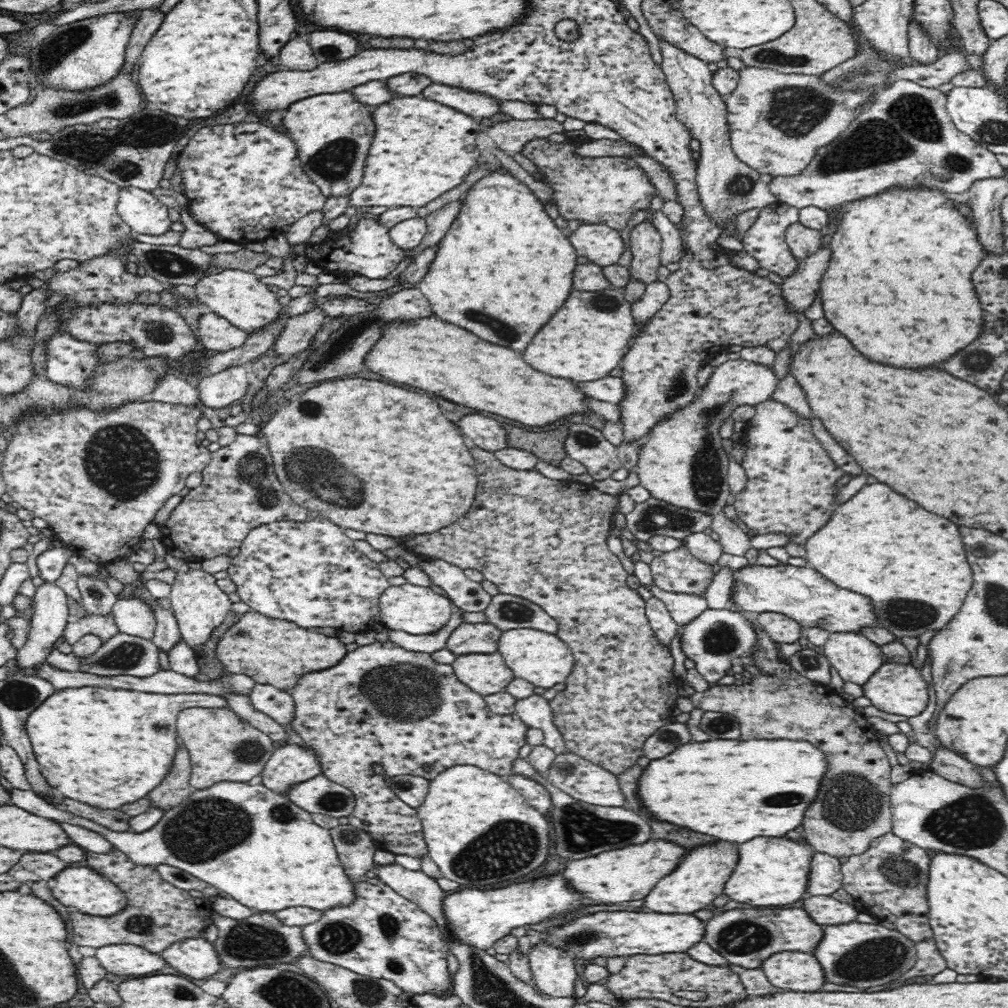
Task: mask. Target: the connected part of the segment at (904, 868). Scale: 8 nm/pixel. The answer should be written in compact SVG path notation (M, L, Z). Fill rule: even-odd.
M892 832L889 834L884 834L884 836L880 838L876 838L872 844L870 844L870 848L866 850L865 853L851 856L852 858L848 858L848 862L846 864L841 865L841 872L843 875L842 878L842 889L846 889L846 892L852 896L852 899L854 899L855 902L860 902L860 904L863 904L864 906L867 906L864 908L864 910L860 910L860 912L867 912L879 922L882 922L883 920L887 920L888 922L891 922L895 926L895 930L898 930L903 936L906 936L907 938L910 938L912 942L915 944L920 944L920 942L926 942L930 940L933 936L932 930L930 928L930 923L928 920L928 901L927 901L927 882L929 879L929 868L931 864L930 856L928 855L927 850L924 850L914 844L911 844L910 842L905 842L904 840L901 840L898 838L898 836L895 836Z

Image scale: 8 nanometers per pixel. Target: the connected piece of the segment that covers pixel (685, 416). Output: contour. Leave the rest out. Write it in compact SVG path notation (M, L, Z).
M742 359L728 360L718 366L710 376L708 384L697 394L696 399L685 409L676 411L667 421L662 421L652 427L649 437L643 441L640 452L638 452L640 456L636 461L638 466L635 472L638 474L639 484L650 493L650 496L670 505L704 513L712 518L722 513L722 509L731 502L733 493L727 479L729 457L724 450L727 443L720 437L718 428L722 426L722 421L736 406L740 404L755 406L760 402L772 399L778 382L780 379L776 376L772 366L758 365Z

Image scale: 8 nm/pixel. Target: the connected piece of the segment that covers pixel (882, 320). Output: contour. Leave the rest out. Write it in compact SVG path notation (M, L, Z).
M894 187L879 195L842 204L841 210L836 215L836 231L829 244L832 256L820 283L819 298L821 298L824 316L834 326L834 330L844 334L852 342L852 346L856 346L856 350L860 350L872 362L882 362L884 366L886 364L888 366L906 366L912 370L936 368L940 362L948 360L950 356L954 356L956 352L966 348L970 342L974 342L978 336L982 336L984 324L986 324L984 310L978 302L978 296L974 292L970 278L972 278L972 272L982 262L985 250L979 241L976 229L970 228L966 217L958 212L952 202L938 189L922 190L920 187L920 190L900 190L900 188Z

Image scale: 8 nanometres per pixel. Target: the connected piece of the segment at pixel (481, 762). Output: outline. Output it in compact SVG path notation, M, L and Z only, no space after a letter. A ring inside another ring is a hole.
M376 640L374 643L347 651L346 656L344 656L336 666L302 675L298 679L296 686L289 690L289 693L292 699L294 699L294 718L292 718L292 722L290 722L292 731L296 731L298 737L304 740L309 748L316 753L321 774L329 778L332 782L338 783L340 786L344 786L352 791L355 797L355 810L378 808L378 800L380 800L380 802L382 802L382 800L388 802L388 798L384 798L384 796L388 796L390 790L386 788L386 784L384 784L382 778L360 778L360 776L370 776L370 774L364 774L364 772L366 772L366 768L370 770L374 762L380 764L382 776L412 775L424 777L431 781L434 780L438 774L448 770L451 766L470 765L505 778L506 776L509 777L515 774L512 770L513 762L519 758L518 754L520 754L520 748L527 743L526 731L529 729L529 726L525 722L522 722L522 719L518 717L516 713L509 715L494 714L489 710L485 697L474 692L474 690L466 686L463 682L460 682L460 679L453 671L452 665L440 664L432 658L431 654L406 650L390 640L388 642ZM424 764L430 764L432 771L425 772L422 769Z

